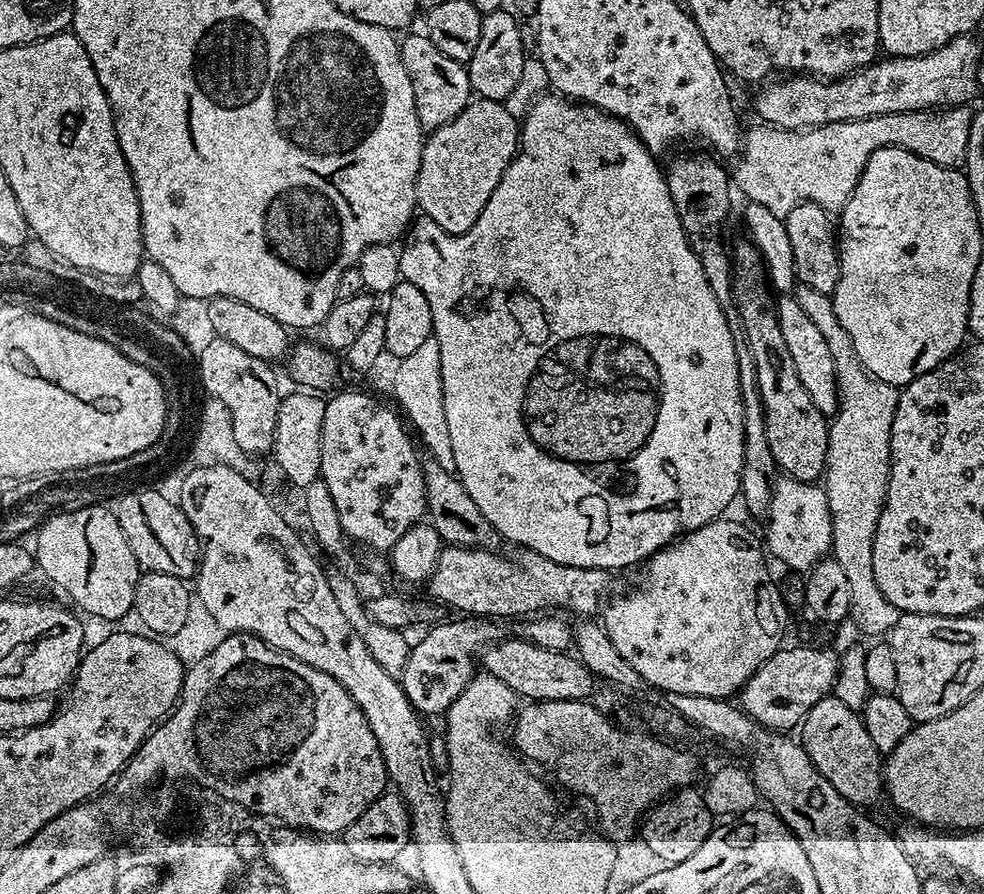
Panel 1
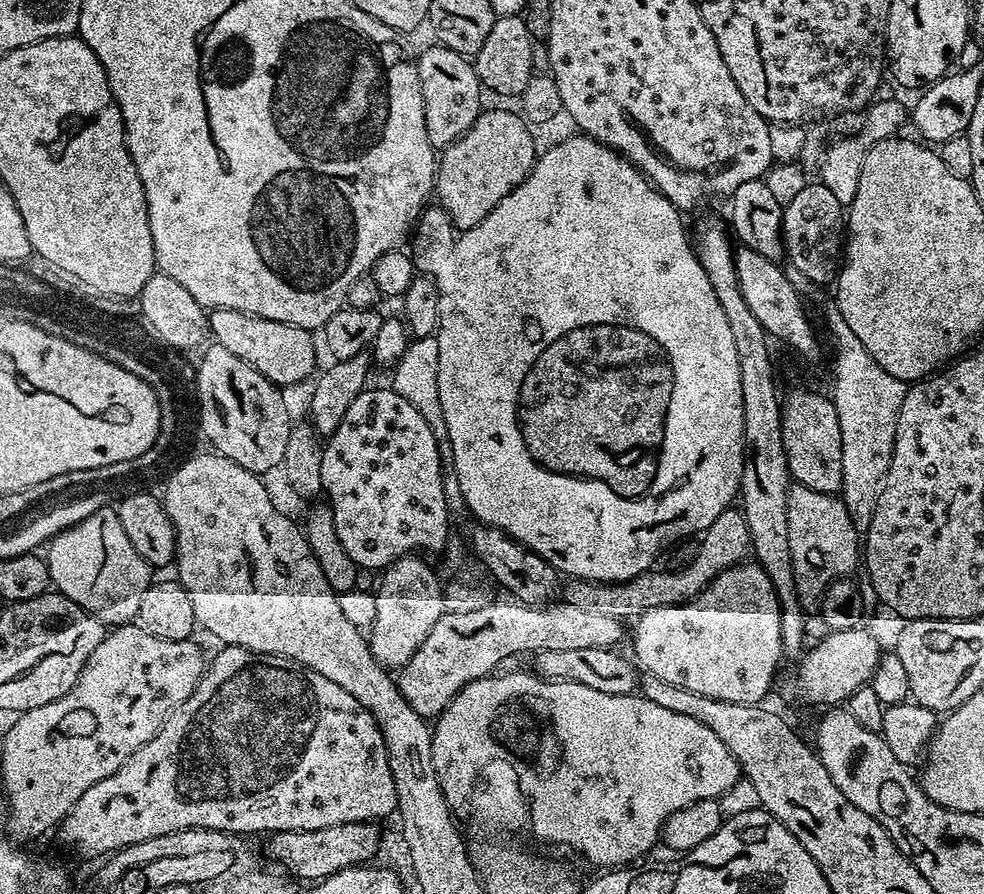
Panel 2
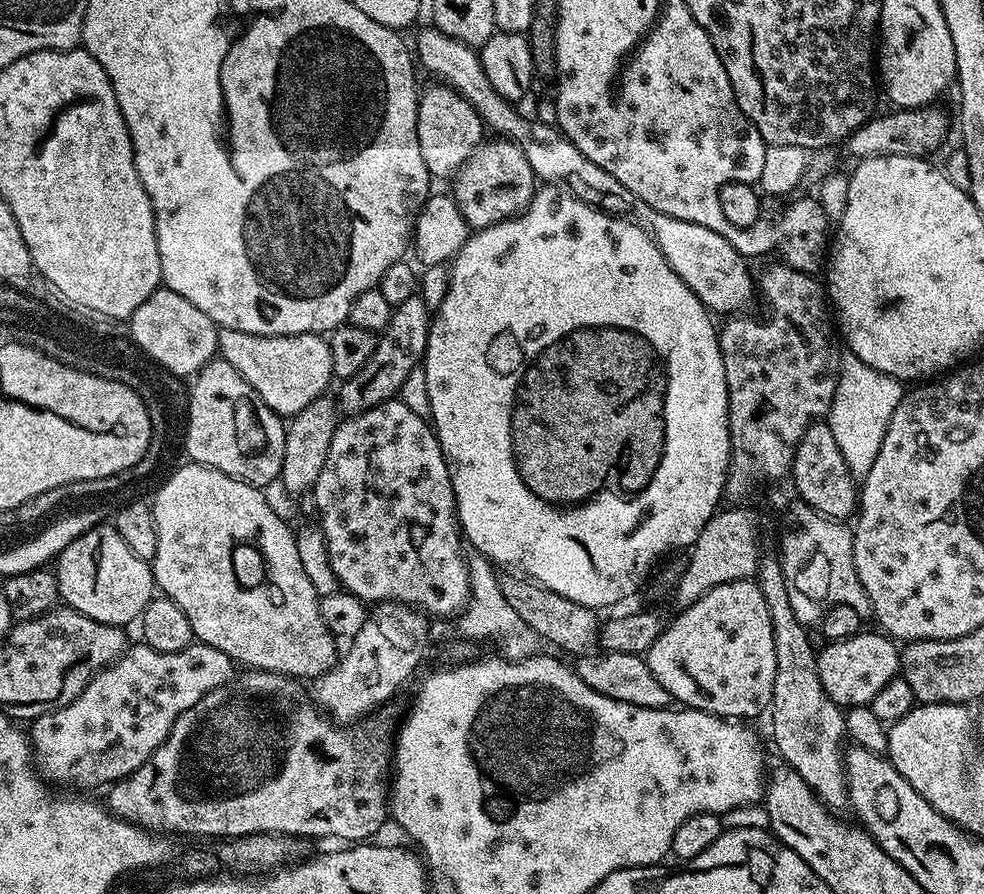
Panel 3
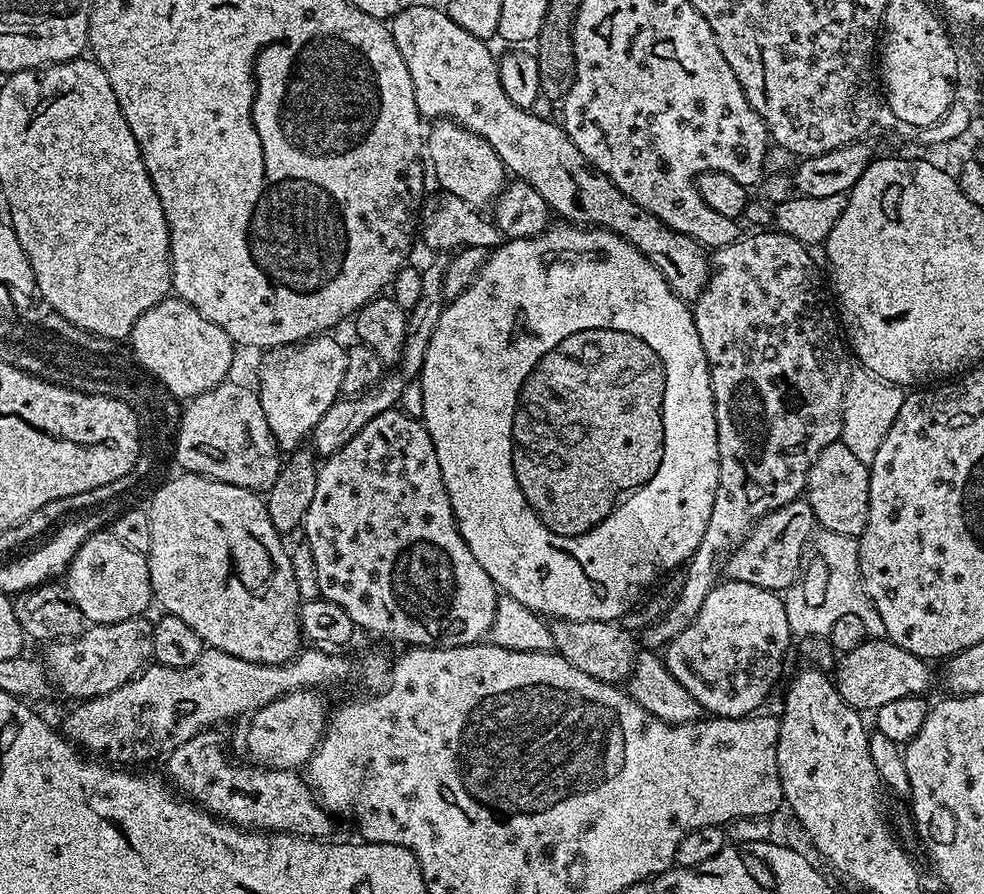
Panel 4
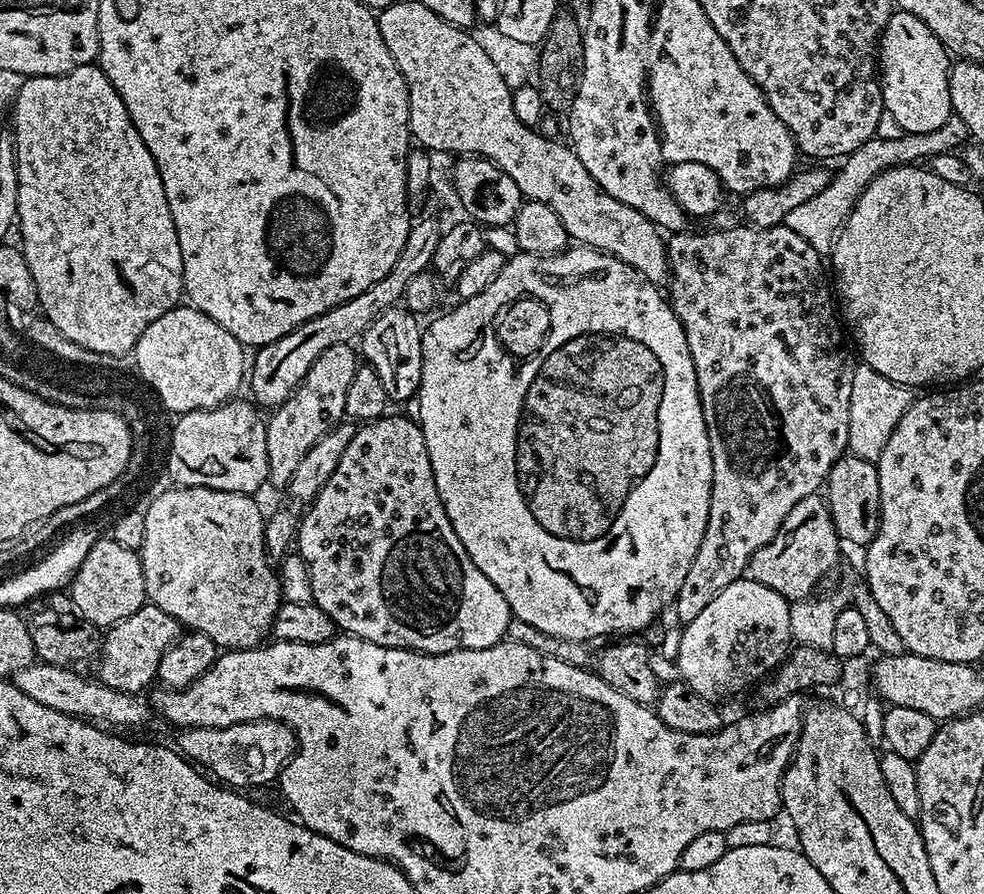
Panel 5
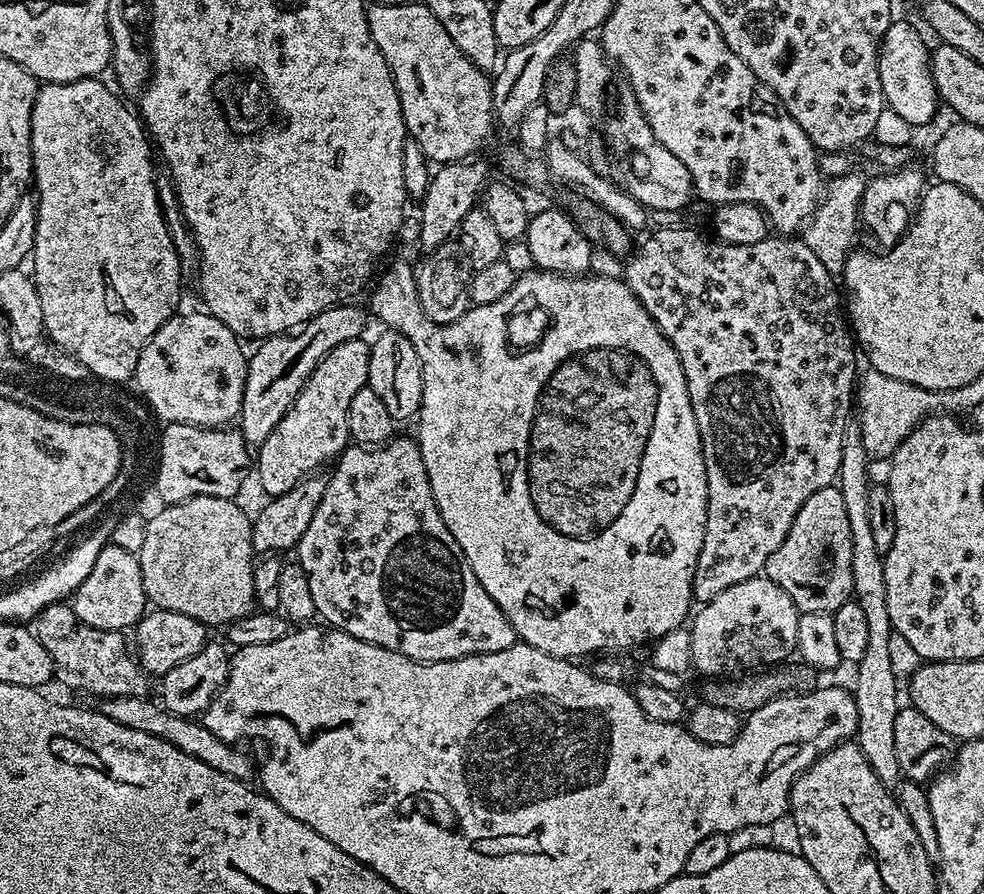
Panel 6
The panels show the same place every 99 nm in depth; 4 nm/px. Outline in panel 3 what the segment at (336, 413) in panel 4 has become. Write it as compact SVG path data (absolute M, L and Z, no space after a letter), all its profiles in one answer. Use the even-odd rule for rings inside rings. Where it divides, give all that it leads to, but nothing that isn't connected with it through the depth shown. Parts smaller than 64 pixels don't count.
M419 294L406 298L406 302L393 307L390 322L379 333L374 354L370 354L366 366L362 366L358 374L339 381L338 408L345 417L356 416L359 412L378 406L383 400L399 397L400 387L410 372L421 367L433 319L433 313Z

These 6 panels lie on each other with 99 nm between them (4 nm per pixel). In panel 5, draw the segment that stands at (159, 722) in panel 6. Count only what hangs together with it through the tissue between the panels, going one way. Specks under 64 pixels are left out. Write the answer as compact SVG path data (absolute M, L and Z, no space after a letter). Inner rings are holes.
M33 662L30 666L26 666L22 670L18 670L15 674L10 677L10 682L17 688L18 690L22 690L22 694L26 694L26 698L34 698L34 702L39 702L41 706L50 706L50 710L58 710L62 714L66 714L67 716L77 716L80 720L87 720L89 722L95 722L100 726L107 726L112 730L124 730L120 728L140 728L144 723L147 722L151 716L154 716L154 708L151 703L148 704L143 699L145 698L143 695L134 693L134 692L123 692L122 690L114 690L114 686L106 686L99 678L93 678L92 680L88 676L83 676L82 673L76 672L80 670L73 670L71 667L62 665L62 664L45 664L43 662ZM255 720L254 722L242 722L225 728L181 728L178 735L180 737L174 741L174 744L180 755L185 760L191 760L201 769L207 770L221 785L233 790L260 788L263 784L270 783L271 780L273 783L298 751L296 733L277 720Z

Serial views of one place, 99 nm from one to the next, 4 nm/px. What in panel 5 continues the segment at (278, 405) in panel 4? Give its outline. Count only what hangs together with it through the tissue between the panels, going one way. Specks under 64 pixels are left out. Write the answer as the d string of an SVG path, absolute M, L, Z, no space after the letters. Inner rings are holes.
M352 344L330 346L330 350L323 352L314 366L310 366L306 378L296 387L292 397L269 415L272 417L267 417L268 478L273 485L287 485L306 450L310 450L310 446L337 422L345 419L346 390L350 387L350 378L354 378L357 367L358 356Z

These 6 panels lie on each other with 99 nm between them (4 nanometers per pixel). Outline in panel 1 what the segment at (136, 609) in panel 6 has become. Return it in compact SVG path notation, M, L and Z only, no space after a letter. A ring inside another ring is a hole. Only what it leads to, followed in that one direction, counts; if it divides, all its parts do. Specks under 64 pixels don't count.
M97 502L87 504L85 508L60 510L49 515L35 533L37 536L34 564L77 604L75 607L81 613L89 612L100 620L120 620L124 615L132 612L134 586L138 582L142 569L130 550L130 542L126 542L126 534L122 534L122 526L118 522L115 511L111 507L103 507L106 506Z

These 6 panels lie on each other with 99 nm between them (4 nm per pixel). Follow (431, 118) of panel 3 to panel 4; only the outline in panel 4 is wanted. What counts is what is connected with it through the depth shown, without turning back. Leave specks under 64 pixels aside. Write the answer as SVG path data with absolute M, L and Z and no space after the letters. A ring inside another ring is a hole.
M443 118L435 121L426 132L426 160L430 172L436 175L441 189L462 199L472 208L484 210L488 203L495 201L506 187L506 169L500 163L494 146L486 142L477 132L466 130L461 124Z

